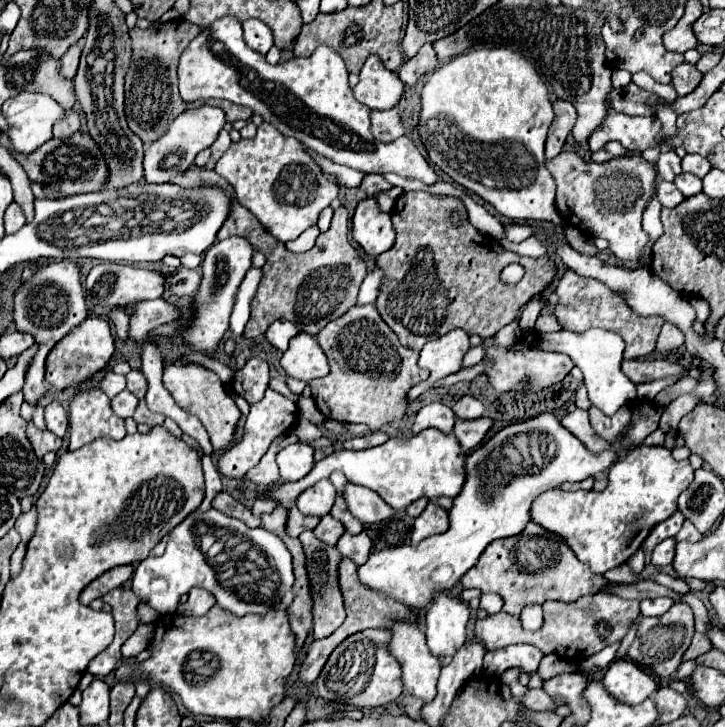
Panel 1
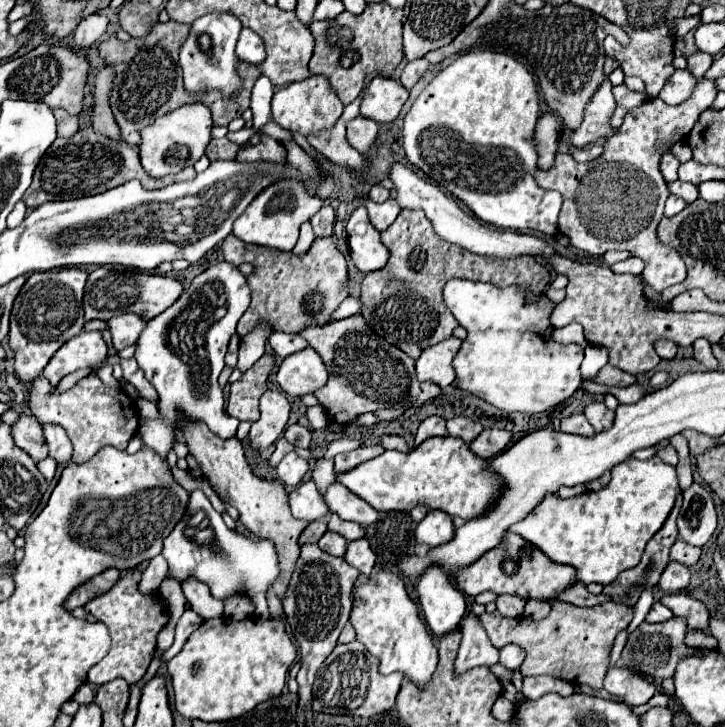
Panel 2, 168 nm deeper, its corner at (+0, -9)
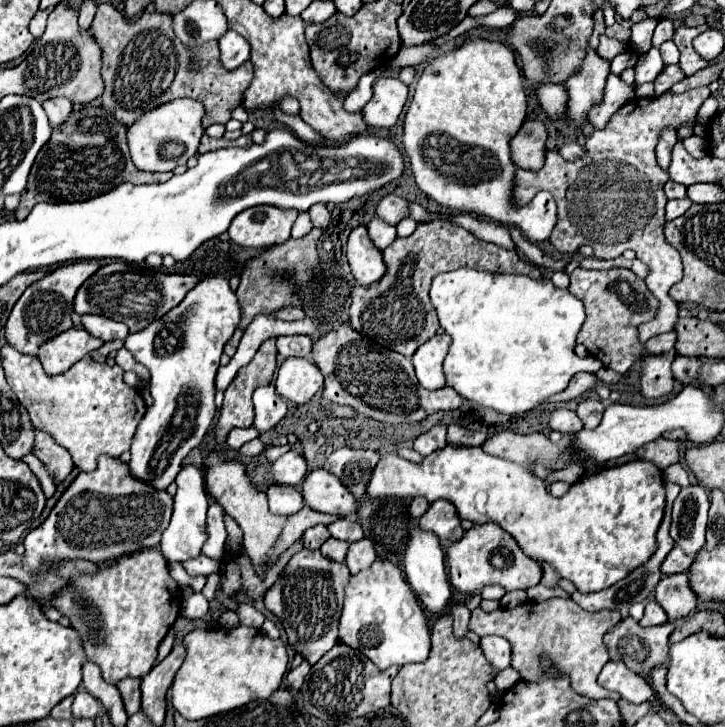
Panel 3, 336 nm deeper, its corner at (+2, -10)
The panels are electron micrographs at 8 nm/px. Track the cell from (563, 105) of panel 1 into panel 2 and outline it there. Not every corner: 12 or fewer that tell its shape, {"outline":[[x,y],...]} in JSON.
{"outline":[[544,113],[536,123],[538,169],[554,163],[560,119]]}

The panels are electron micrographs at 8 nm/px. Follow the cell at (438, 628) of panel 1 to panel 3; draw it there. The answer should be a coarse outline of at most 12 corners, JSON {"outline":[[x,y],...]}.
{"outline":[[412,530],[404,556],[408,584],[426,610],[452,600],[442,544]]}

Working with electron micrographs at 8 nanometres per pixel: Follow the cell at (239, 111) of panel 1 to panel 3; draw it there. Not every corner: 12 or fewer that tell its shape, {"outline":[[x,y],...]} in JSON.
{"outline":[[98,4],[102,108],[126,128],[178,98],[226,124],[254,78],[190,52],[166,14]]}

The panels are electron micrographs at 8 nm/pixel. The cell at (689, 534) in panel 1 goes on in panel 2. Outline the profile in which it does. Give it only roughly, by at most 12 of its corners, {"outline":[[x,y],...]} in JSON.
{"outline":[[684,543],[672,545],[670,559],[682,565],[696,565],[700,547]]}

